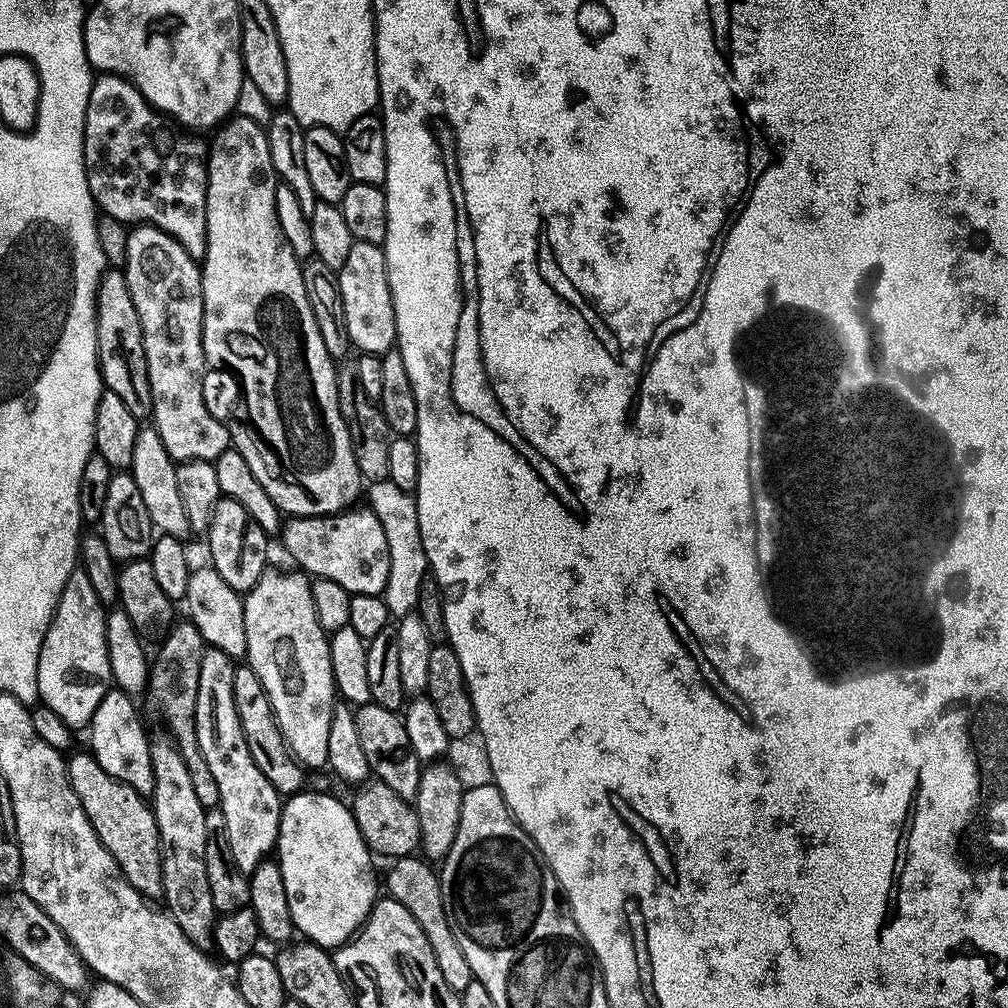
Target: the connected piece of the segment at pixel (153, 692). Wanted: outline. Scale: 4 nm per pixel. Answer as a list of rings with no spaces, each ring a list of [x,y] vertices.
[[[187,618],[178,620],[167,629],[169,630],[168,637],[165,638],[158,652],[158,658],[154,658],[151,663],[146,692],[147,695],[150,694],[151,700],[164,714],[164,720],[169,728],[167,731],[178,746],[182,760],[186,762],[194,794],[197,795],[198,802],[202,803],[207,810],[217,807],[220,799],[218,798],[218,786],[215,785],[210,766],[207,765],[201,747],[198,746],[196,728],[199,671],[202,668],[206,645],[202,634],[198,634],[198,626],[194,626]]]

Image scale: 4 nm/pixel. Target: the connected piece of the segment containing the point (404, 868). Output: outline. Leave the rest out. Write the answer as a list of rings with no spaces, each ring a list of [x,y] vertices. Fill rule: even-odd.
[[[416,854],[393,859],[391,864],[387,895],[402,902],[402,906],[406,906],[406,910],[410,910],[410,914],[418,918],[418,926],[422,926],[426,942],[430,942],[430,950],[434,950],[438,970],[442,970],[442,978],[446,978],[446,986],[450,986],[450,990],[455,992],[464,992],[474,977],[470,970],[470,962],[466,962],[466,954],[462,954],[462,946],[458,946],[458,938],[454,938],[454,930],[450,930],[437,869],[427,859]]]

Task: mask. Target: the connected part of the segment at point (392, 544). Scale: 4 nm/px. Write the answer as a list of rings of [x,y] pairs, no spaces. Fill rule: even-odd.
[[[387,480],[371,481],[366,488],[367,505],[374,510],[378,522],[385,531],[390,551],[390,576],[382,593],[391,617],[411,615],[420,593],[421,582],[428,572],[428,559],[422,548],[421,530],[418,528],[418,512],[415,497]],[[368,496],[368,500],[367,500]]]

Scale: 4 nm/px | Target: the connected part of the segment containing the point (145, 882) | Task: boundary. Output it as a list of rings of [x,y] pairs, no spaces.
[[[91,751],[75,752],[66,760],[70,786],[74,786],[74,794],[78,794],[78,802],[82,802],[82,810],[86,810],[90,826],[94,826],[94,834],[98,834],[102,846],[110,850],[130,886],[137,888],[145,898],[163,897],[160,839],[149,801],[130,786],[118,782],[118,778],[106,774]]]

